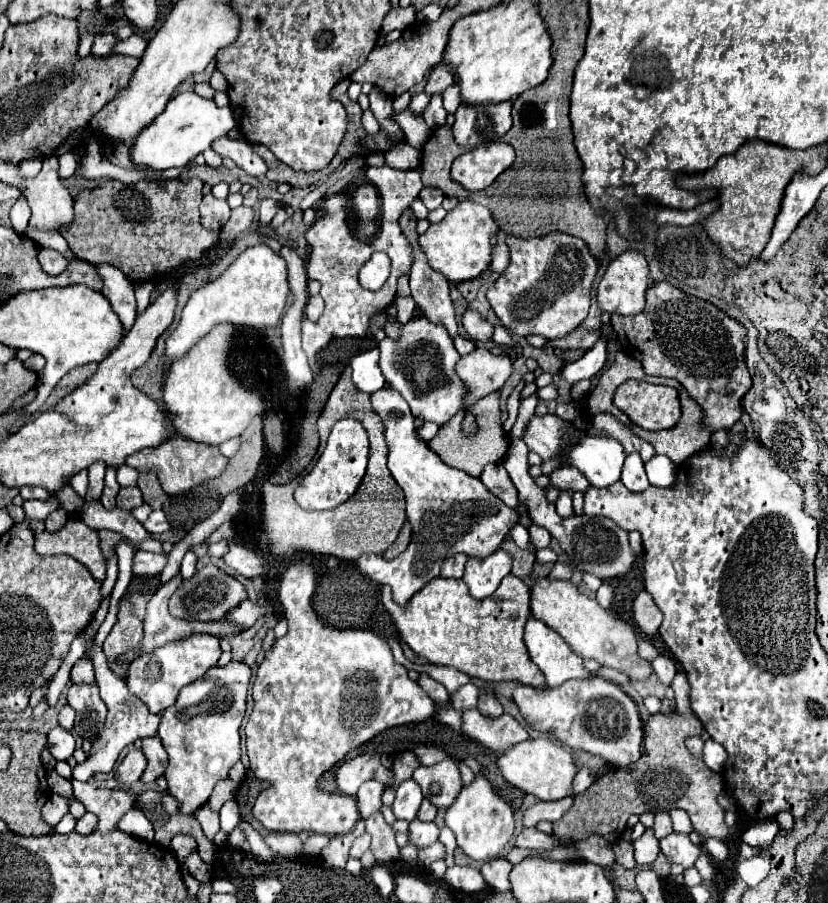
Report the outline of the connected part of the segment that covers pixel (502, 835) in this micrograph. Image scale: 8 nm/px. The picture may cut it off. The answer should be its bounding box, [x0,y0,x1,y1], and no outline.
[446,775,516,861]

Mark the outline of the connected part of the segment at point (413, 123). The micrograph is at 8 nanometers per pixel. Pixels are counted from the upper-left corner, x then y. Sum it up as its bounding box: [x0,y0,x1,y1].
[392,109,432,149]

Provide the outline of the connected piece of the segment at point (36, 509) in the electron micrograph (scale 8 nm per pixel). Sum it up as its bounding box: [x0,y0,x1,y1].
[24,493,60,519]

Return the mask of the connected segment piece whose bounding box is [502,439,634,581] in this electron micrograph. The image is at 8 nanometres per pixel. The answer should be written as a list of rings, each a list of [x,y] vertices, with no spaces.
[[[510,439],[510,447],[502,459],[502,465],[508,471],[510,481],[518,489],[518,501],[522,505],[526,505],[532,523],[548,529],[550,535],[560,541],[560,547],[568,553],[568,557],[574,561],[574,565],[580,571],[584,571],[584,573],[590,571],[606,581],[606,579],[624,575],[632,569],[634,557],[632,557],[632,551],[628,545],[628,531],[622,531],[618,525],[612,523],[612,519],[588,517],[588,515],[582,515],[582,517],[574,515],[574,517],[564,519],[556,513],[554,503],[550,503],[546,499],[546,489],[538,487],[536,481],[528,473],[528,447],[526,447],[526,443],[522,443],[522,439]]]

